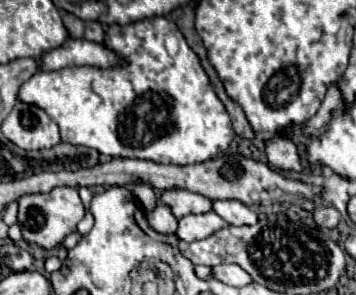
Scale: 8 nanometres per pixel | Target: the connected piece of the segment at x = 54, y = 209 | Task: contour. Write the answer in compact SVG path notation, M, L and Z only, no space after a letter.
M61 186L53 188L49 194L25 194L19 198L19 228L23 232L23 240L37 244L45 250L51 250L63 242L65 236L77 230L77 222L83 218L85 208L77 194L77 188Z

